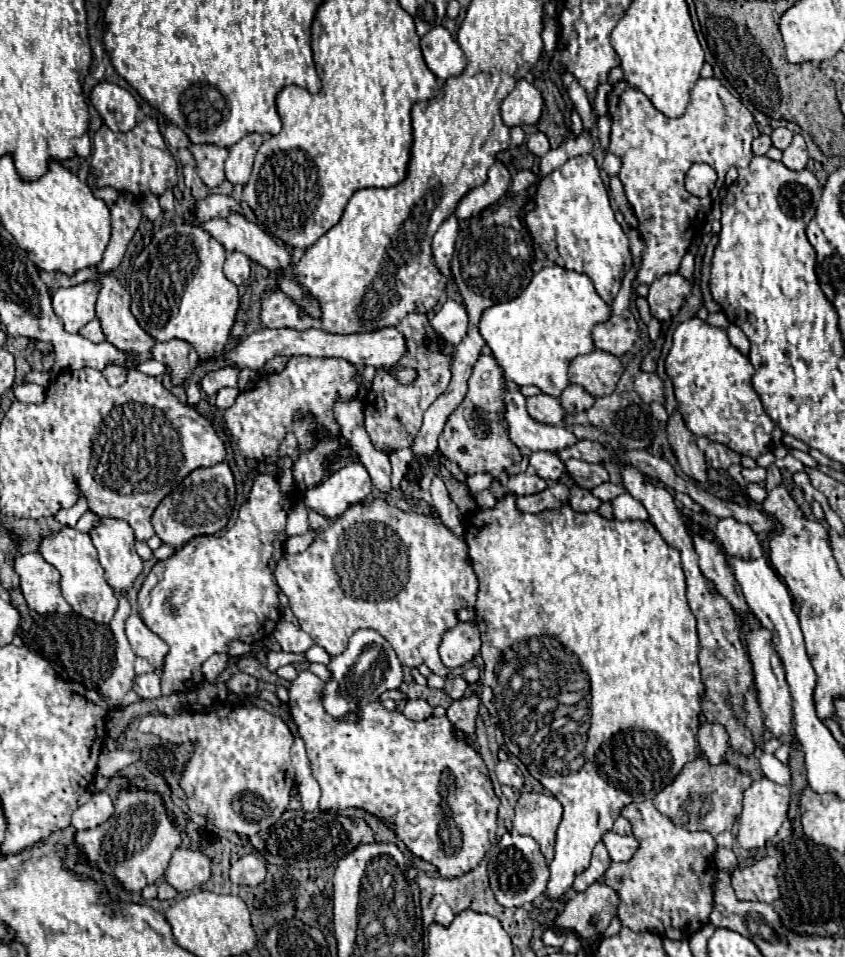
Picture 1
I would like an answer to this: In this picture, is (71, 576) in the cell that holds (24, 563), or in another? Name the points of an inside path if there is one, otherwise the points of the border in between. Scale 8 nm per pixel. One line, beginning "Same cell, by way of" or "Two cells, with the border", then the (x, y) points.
Two cells, with the border (39, 552), (50, 565), (56, 567), (60, 572), (60, 589), (73, 612)

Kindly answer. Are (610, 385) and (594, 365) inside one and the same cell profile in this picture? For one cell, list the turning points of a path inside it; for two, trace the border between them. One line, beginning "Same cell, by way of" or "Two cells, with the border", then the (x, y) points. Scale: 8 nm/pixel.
Same cell, by way of (605, 369)

